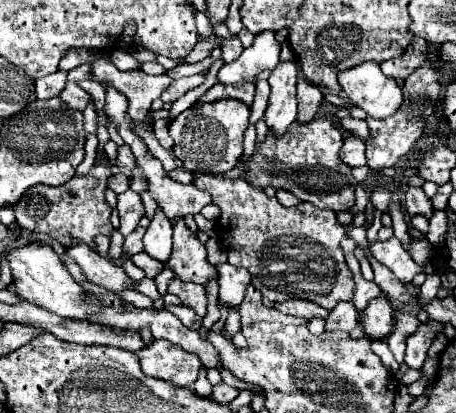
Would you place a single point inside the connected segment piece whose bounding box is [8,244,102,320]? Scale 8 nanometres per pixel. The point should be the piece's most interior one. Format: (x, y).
(40, 278)

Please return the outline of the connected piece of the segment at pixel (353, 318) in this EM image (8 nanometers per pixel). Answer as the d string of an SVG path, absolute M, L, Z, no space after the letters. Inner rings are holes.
M340 302L336 304L336 308L330 310L328 318L326 318L326 330L334 332L334 330L354 330L358 326L358 310L352 302Z

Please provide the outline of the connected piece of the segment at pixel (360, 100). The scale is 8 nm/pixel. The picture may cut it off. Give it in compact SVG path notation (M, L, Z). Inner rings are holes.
M364 62L340 72L338 80L350 102L376 120L390 116L402 104L400 86L394 78L382 74L374 62Z

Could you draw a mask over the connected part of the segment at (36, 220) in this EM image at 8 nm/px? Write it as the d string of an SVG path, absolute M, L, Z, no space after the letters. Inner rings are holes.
M95 163L94 168L86 176L74 176L72 180L60 186L42 186L40 190L42 204L32 204L32 188L26 190L18 200L18 204L14 206L16 224L24 230L52 236L64 248L70 248L74 244L88 244L94 250L96 236L100 234L110 236L114 230L108 220L112 208L104 200L104 190L108 186L106 180L110 176L112 170L109 167Z

